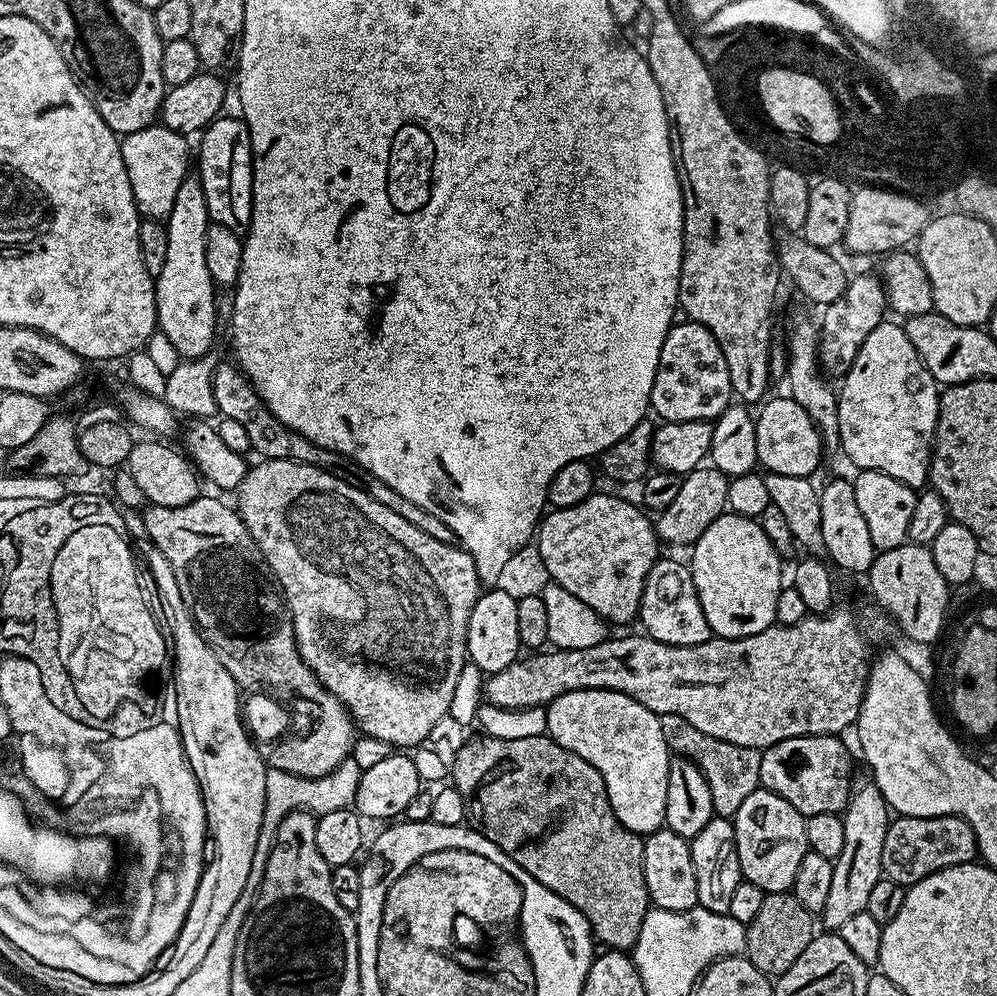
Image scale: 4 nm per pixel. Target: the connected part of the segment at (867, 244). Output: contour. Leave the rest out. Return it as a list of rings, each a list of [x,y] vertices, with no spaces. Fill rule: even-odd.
[[[860,186],[852,194],[850,222],[846,226],[843,247],[852,252],[880,252],[887,254],[911,245],[928,225],[930,211],[923,199],[905,195],[883,186]]]

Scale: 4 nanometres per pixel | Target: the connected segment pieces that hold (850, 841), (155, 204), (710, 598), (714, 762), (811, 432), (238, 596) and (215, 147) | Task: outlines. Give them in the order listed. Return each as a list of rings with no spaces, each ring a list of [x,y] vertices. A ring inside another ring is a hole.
[[[867,782],[855,789],[848,798],[848,806],[842,813],[846,838],[842,845],[842,854],[831,865],[832,877],[828,893],[824,899],[825,929],[839,930],[854,914],[865,911],[870,890],[885,875],[883,870],[883,843],[886,840],[890,823],[890,809],[879,788],[873,782]]]
[[[159,122],[149,128],[123,133],[120,140],[122,162],[126,166],[130,190],[134,194],[136,210],[141,217],[163,221],[170,214],[174,198],[178,195],[178,186],[182,186],[184,177],[190,172],[188,143],[189,137],[165,128]]]
[[[723,514],[710,523],[696,543],[691,545],[690,552],[692,552],[690,567],[694,586],[702,602],[702,614],[706,614],[706,622],[710,622],[713,637],[721,640],[737,640],[750,634],[758,634],[776,623],[778,594],[782,587],[780,581],[782,561],[775,552],[770,538],[753,517]]]
[[[681,716],[660,717],[662,734],[668,743],[669,753],[690,760],[702,770],[706,782],[710,786],[712,811],[725,818],[735,817],[738,806],[750,798],[760,788],[761,749],[734,746],[730,742],[722,742],[718,738],[710,738],[710,734],[702,734],[702,730],[694,730],[690,722]]]
[[[774,396],[765,399],[759,405],[760,413],[757,411],[754,416],[759,467],[765,473],[811,477],[812,471],[820,464],[820,452],[822,453],[822,441],[816,423],[791,396]]]
[[[201,494],[194,502],[186,506],[158,506],[153,504],[143,509],[144,528],[148,531],[151,543],[170,562],[170,570],[174,570],[174,579],[178,581],[178,590],[182,594],[188,611],[200,636],[214,650],[218,662],[226,666],[226,670],[237,685],[246,692],[256,689],[270,691],[278,697],[293,714],[290,718],[291,730],[271,745],[272,753],[267,753],[267,765],[292,773],[300,777],[324,777],[332,773],[337,766],[351,755],[351,748],[356,735],[356,727],[347,708],[336,696],[329,694],[321,686],[316,675],[306,667],[303,658],[298,654],[298,646],[292,629],[292,617],[285,612],[286,605],[281,593],[271,583],[260,584],[248,596],[248,583],[252,580],[252,568],[265,567],[264,555],[258,550],[254,538],[246,530],[239,511],[231,503],[223,504],[212,496]],[[248,600],[256,604],[248,612]],[[251,628],[272,628],[261,636],[251,640],[248,631]]]
[[[221,114],[204,129],[199,140],[198,175],[206,194],[208,219],[234,230],[234,234],[243,238],[252,221],[252,143],[248,123],[239,115]]]

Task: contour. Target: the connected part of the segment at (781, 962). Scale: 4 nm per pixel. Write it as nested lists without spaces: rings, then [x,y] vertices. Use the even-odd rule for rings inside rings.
[[[770,892],[765,895],[762,906],[758,909],[758,915],[754,922],[746,925],[746,946],[744,952],[749,962],[762,974],[769,978],[775,978],[786,974],[794,962],[802,955],[802,950],[810,946],[812,937],[817,935],[818,928],[812,925],[814,914],[798,902],[795,892]]]

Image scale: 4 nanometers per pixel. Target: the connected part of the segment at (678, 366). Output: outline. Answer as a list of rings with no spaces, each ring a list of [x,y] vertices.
[[[691,322],[673,323],[666,334],[666,342],[662,342],[662,354],[658,358],[658,370],[652,379],[652,399],[650,408],[653,413],[657,412],[664,422],[673,420],[706,420],[715,421],[723,414],[729,404],[733,403],[734,393],[730,382],[730,370],[726,366],[726,358],[722,358],[722,350],[710,334],[708,328]]]

